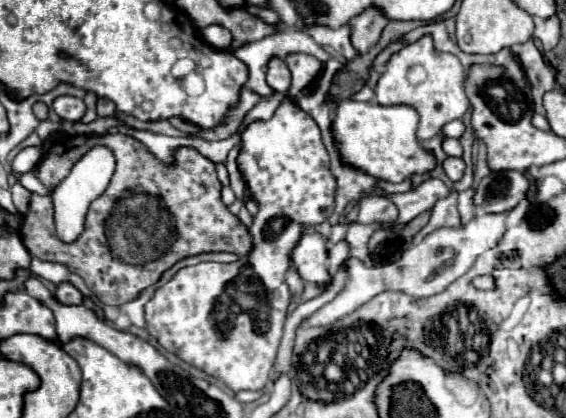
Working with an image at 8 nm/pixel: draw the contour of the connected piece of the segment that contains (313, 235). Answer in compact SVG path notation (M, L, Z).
M305 230L299 244L291 252L291 260L305 282L319 284L321 288L327 288L331 284L331 276L327 270L325 238L319 232Z

